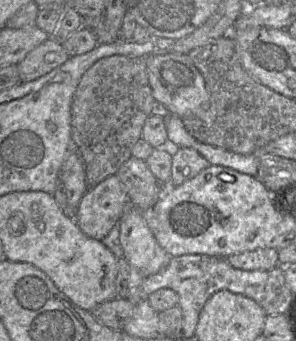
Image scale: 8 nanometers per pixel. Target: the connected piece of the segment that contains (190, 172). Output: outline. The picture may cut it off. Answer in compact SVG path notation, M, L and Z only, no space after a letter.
M187 147L178 148L173 155L170 186L183 184L209 165L197 150Z

